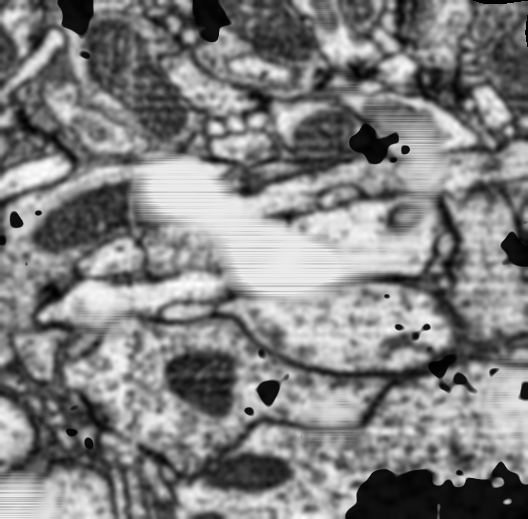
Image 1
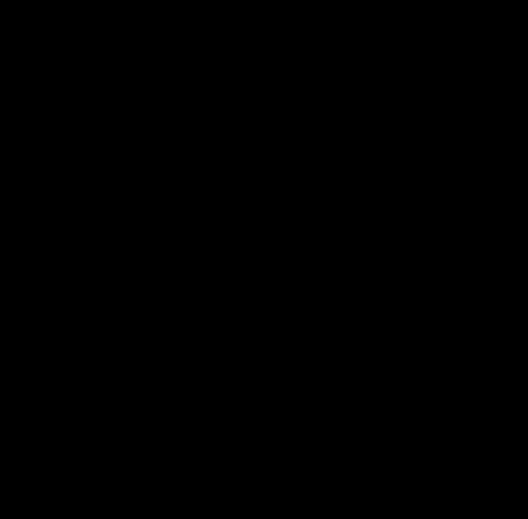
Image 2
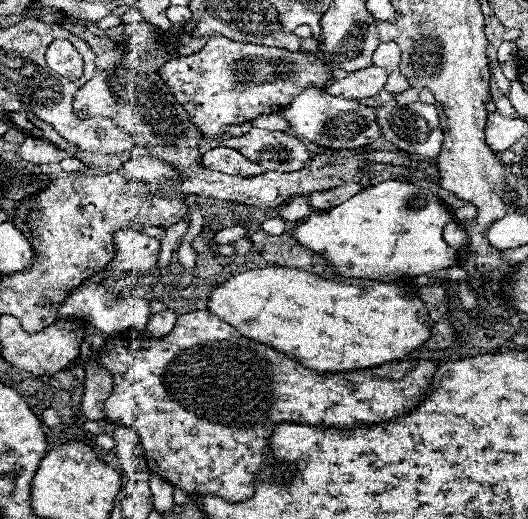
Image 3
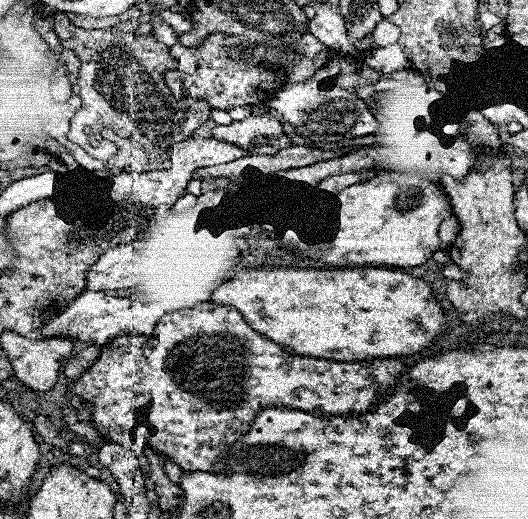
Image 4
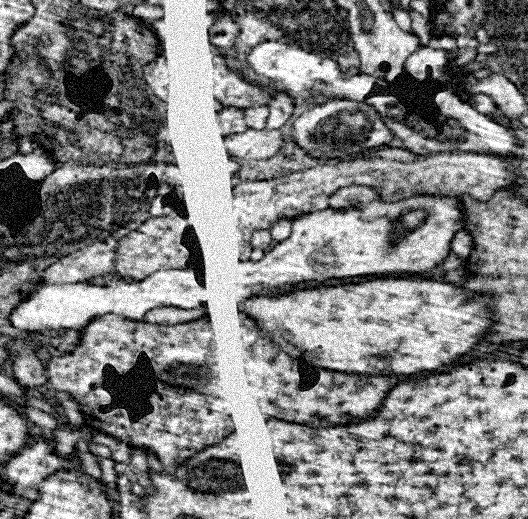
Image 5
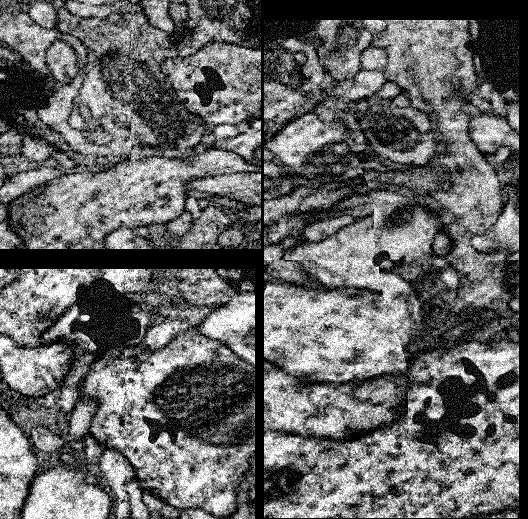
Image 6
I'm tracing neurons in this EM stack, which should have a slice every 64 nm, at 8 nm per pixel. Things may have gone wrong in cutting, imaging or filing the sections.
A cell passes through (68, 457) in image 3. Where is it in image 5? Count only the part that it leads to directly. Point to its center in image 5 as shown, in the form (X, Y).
(73, 510)

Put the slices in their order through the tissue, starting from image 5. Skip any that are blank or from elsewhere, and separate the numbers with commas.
5, 1, 4, 6, 3

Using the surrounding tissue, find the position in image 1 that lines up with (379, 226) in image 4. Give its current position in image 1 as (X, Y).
(378, 239)

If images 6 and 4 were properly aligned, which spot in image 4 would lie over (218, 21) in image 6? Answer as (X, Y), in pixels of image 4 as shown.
(221, 8)

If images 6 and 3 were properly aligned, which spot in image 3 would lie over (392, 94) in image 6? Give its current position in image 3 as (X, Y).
(403, 86)

